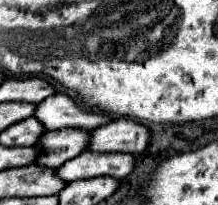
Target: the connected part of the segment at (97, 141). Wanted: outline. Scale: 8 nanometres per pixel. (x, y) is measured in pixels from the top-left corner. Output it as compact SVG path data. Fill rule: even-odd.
M115 119L91 131L91 151L141 153L151 141L151 131L133 119Z

